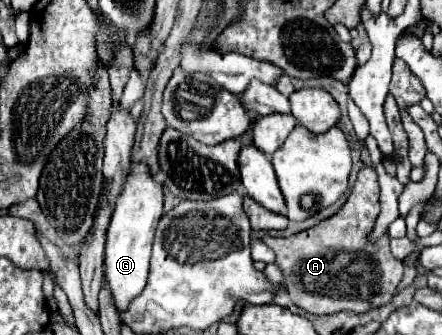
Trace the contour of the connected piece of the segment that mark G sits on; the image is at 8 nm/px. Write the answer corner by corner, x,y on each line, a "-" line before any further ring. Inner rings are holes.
137,163
129,169
129,177
115,203
115,211
107,229
107,243
105,243
105,281
109,285
113,305
117,313
125,313
129,303
141,295
147,283
149,273
149,257
153,247
153,237
157,223
163,211
163,189
155,183
149,175
147,165

